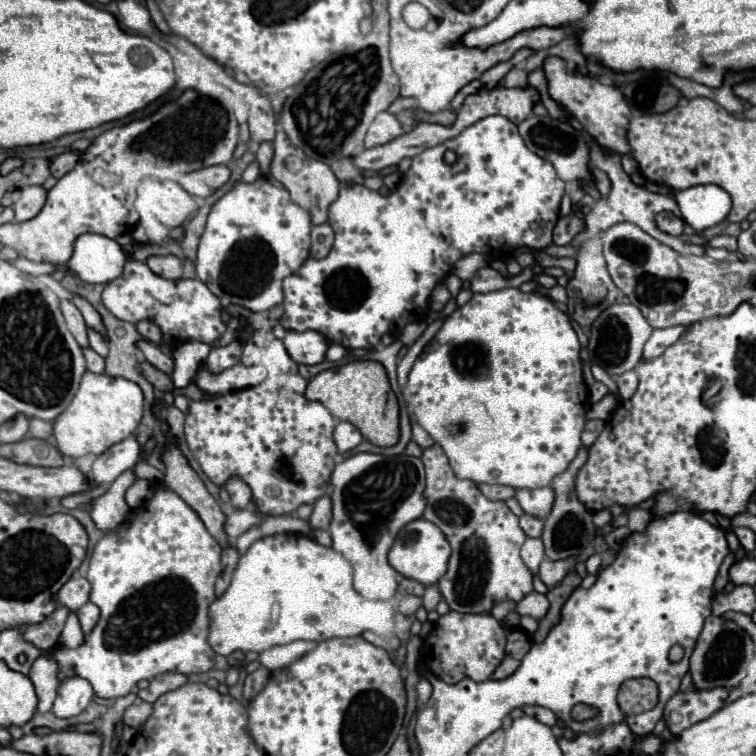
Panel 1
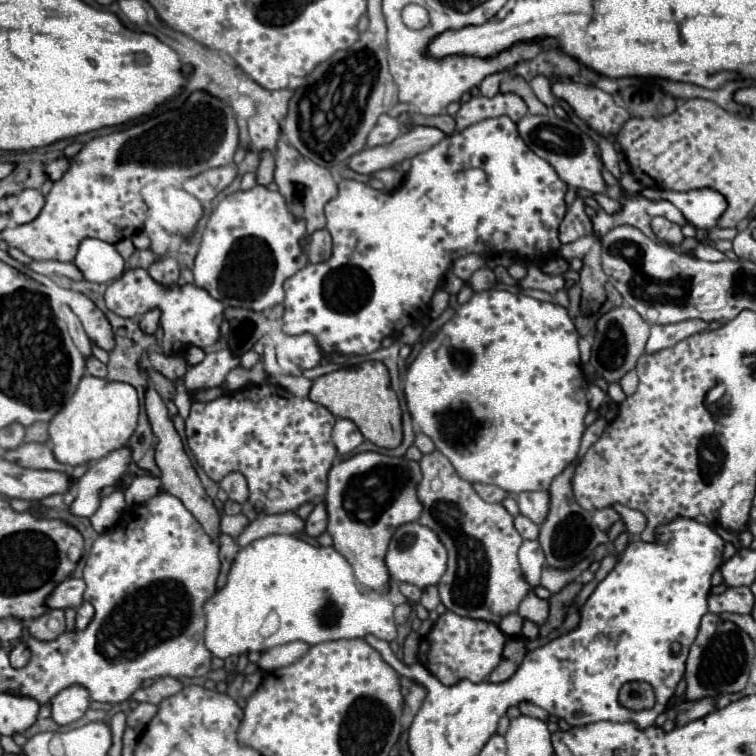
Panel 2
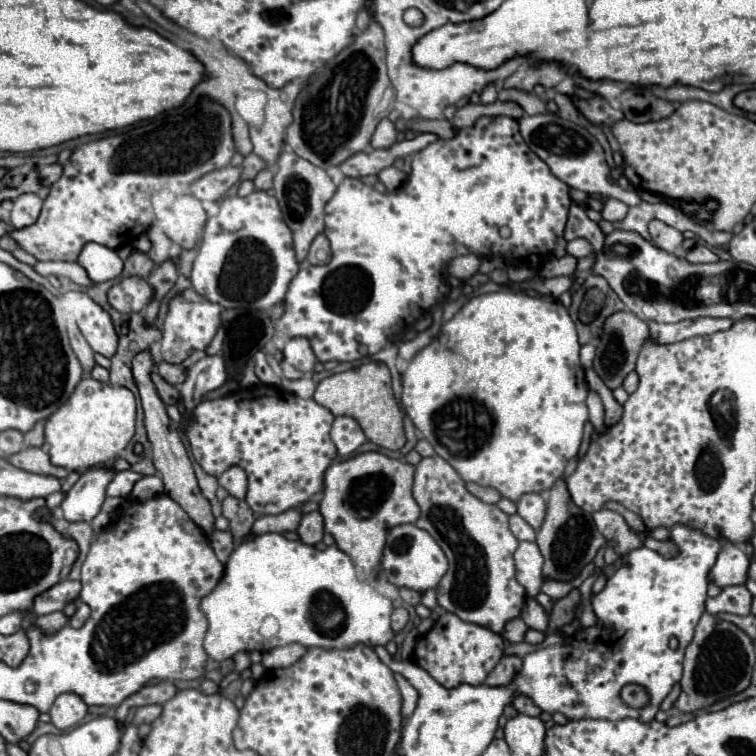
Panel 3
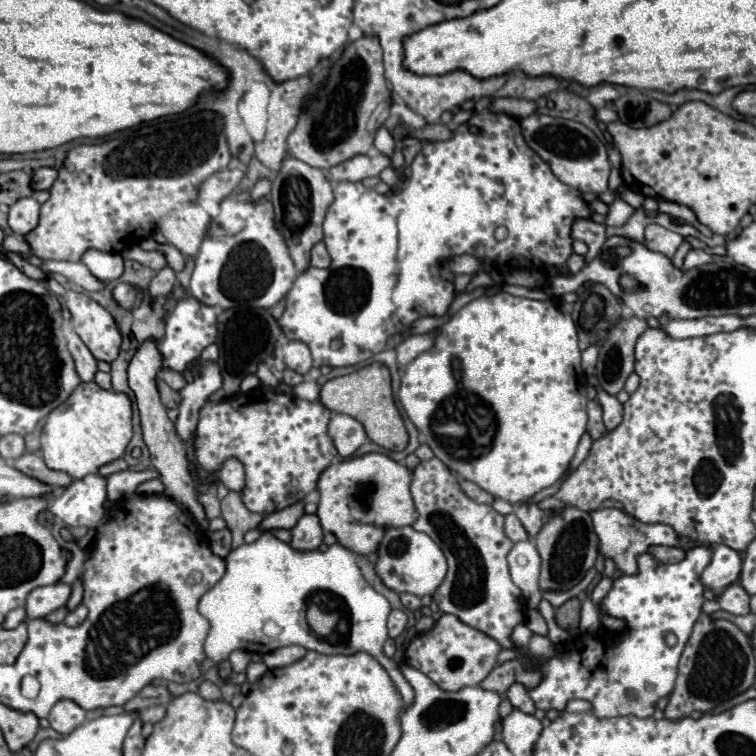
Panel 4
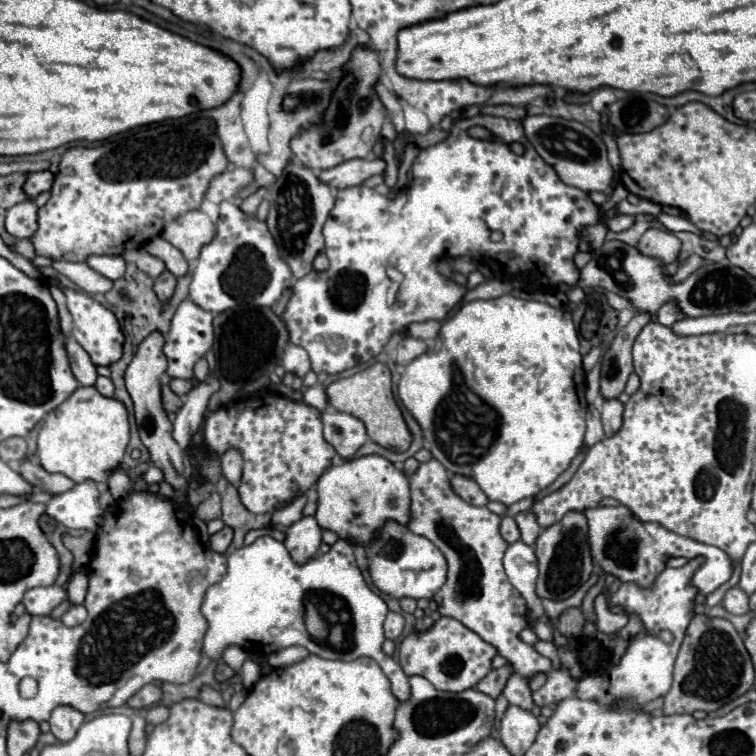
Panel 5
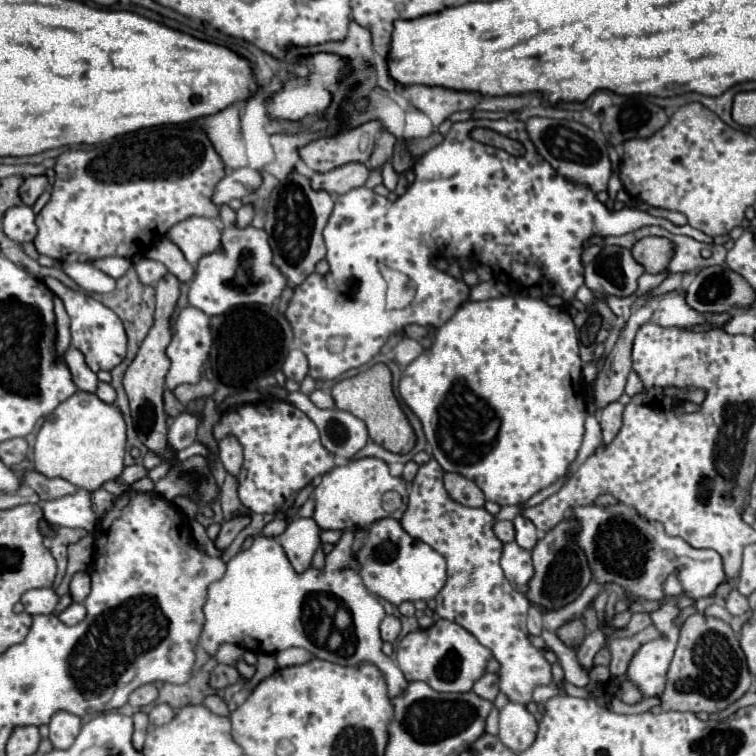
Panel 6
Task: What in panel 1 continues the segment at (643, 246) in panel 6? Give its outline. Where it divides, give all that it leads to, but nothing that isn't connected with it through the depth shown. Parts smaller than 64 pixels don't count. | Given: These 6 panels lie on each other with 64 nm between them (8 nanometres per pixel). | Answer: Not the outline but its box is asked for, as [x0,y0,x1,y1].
[656,212,684,236]

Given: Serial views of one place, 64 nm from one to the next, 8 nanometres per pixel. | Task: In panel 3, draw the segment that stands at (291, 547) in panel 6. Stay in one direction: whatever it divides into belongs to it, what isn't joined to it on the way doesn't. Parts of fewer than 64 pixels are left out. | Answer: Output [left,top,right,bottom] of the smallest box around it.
[298,510,324,544]

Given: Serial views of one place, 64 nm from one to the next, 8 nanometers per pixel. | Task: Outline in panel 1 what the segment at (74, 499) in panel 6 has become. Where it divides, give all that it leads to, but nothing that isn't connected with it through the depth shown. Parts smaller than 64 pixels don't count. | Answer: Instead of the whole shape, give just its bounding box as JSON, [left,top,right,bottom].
[88,434,140,484]

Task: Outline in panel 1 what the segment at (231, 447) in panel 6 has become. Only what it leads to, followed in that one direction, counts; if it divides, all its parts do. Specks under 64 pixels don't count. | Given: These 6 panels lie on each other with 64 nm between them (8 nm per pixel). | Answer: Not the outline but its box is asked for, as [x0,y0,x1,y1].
[224,478,252,508]

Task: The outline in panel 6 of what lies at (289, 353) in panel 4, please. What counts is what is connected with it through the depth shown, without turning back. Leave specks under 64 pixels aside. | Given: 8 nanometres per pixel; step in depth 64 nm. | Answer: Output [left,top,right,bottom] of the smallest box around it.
[282,350,308,382]

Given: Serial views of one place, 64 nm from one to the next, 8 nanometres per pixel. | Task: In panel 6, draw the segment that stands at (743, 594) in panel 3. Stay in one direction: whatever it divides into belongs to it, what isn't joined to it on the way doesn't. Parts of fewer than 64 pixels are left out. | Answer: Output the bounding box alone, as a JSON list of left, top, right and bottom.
[726,590,748,616]

